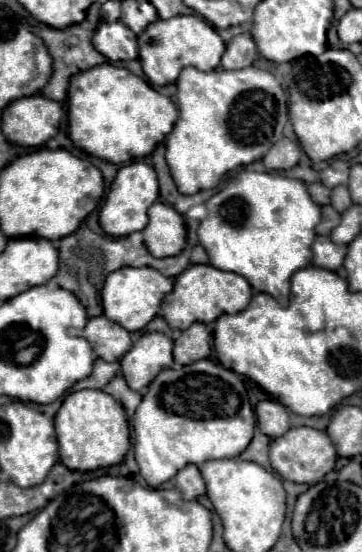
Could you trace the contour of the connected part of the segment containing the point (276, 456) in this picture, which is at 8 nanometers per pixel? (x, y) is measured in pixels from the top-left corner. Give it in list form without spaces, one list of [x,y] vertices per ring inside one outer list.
[[[292,427],[280,439],[274,439],[270,443],[270,465],[276,473],[280,473],[280,477],[288,481],[312,485],[324,479],[324,475],[334,469],[336,449],[332,447],[332,441],[328,439],[326,431],[318,431],[310,427]]]

